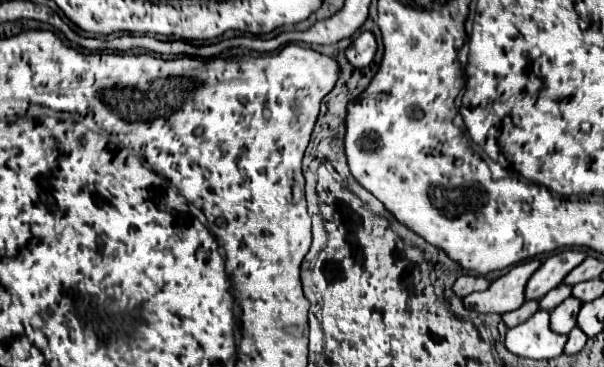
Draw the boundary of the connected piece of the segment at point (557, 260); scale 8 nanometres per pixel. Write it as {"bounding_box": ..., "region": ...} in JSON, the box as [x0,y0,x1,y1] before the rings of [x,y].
{"bounding_box":[526,250,586,300],"region":[[[564,250],[546,258],[526,284],[526,300],[540,300],[542,296],[546,296],[552,288],[562,284],[566,274],[576,268],[584,258],[586,256],[578,250]]]}

